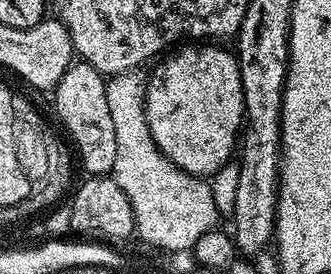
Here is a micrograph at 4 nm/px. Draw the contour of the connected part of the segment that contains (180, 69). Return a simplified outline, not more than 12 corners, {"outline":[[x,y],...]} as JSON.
{"outline":[[186,42],[153,65],[146,121],[177,168],[231,163],[238,57]]}

